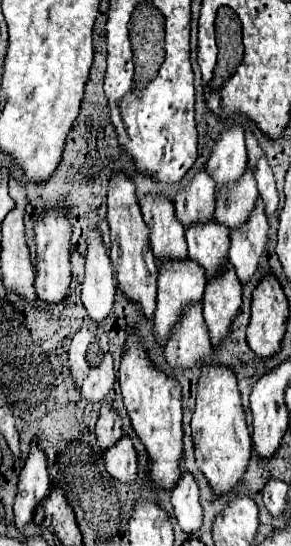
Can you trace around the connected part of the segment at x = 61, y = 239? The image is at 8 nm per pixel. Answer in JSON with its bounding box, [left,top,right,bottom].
[34,209,70,305]

